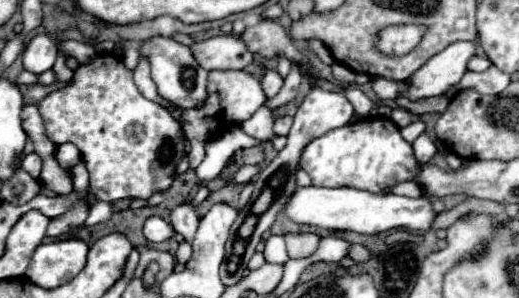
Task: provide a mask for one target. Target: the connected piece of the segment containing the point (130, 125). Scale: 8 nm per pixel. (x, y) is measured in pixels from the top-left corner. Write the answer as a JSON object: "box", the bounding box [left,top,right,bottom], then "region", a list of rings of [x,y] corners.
{"box":[38,53,184,203],"region":[[[100,53],[92,63],[80,65],[80,67],[76,69],[76,73],[74,73],[72,83],[66,85],[64,89],[58,89],[58,91],[50,93],[44,101],[40,101],[38,109],[40,109],[40,115],[42,115],[42,119],[44,119],[44,127],[46,127],[46,131],[48,131],[48,137],[50,137],[56,145],[60,145],[60,143],[74,143],[74,145],[80,149],[82,161],[86,163],[86,169],[88,169],[88,175],[90,175],[90,189],[92,189],[92,193],[94,193],[100,201],[112,203],[112,201],[116,201],[116,199],[128,199],[128,197],[130,197],[130,199],[148,199],[150,195],[154,195],[154,193],[158,193],[158,191],[162,191],[162,193],[168,191],[170,185],[172,185],[172,181],[176,179],[176,167],[178,167],[178,163],[180,163],[182,157],[184,157],[184,131],[182,131],[182,125],[180,125],[176,119],[172,119],[172,115],[170,115],[162,105],[158,105],[158,103],[154,103],[154,101],[148,101],[148,99],[138,91],[138,87],[134,85],[134,79],[132,79],[132,71],[126,69],[126,65],[122,63],[120,57],[116,57],[116,55],[112,55],[112,53]]]}

